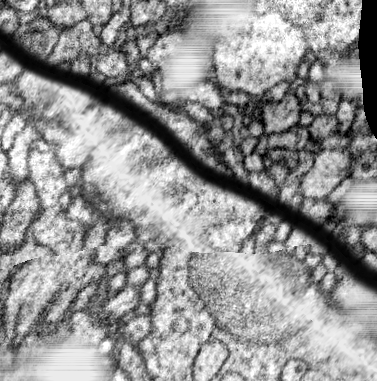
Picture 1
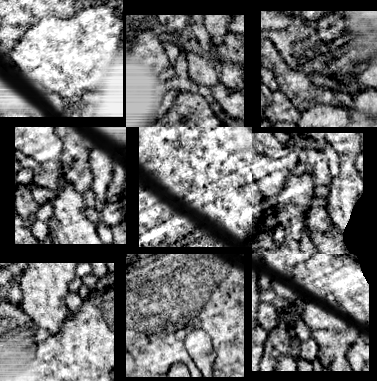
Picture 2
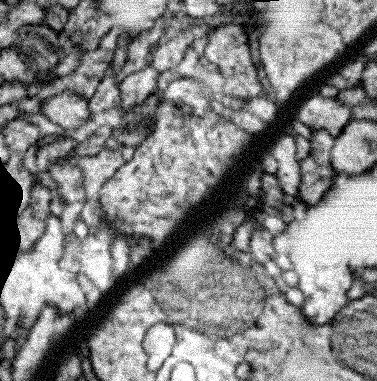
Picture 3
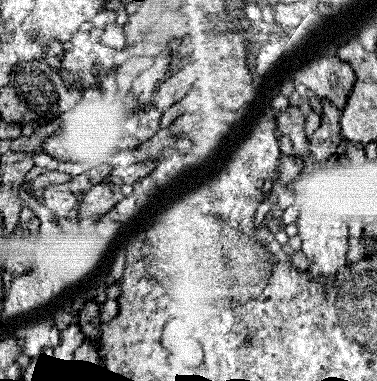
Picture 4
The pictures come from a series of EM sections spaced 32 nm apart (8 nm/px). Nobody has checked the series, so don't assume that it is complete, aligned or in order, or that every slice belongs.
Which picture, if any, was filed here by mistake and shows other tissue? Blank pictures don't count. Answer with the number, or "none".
none

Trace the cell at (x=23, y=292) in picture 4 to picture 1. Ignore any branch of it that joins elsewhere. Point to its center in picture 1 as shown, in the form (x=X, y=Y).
(x=61, y=272)

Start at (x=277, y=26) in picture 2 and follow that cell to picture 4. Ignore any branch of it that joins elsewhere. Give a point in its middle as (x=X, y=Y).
(x=113, y=33)

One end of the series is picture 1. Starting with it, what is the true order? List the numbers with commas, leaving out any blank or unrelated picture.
1, 2, 3, 4

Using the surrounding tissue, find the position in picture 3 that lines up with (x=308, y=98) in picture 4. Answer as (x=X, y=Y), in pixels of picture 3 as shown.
(x=300, y=128)

